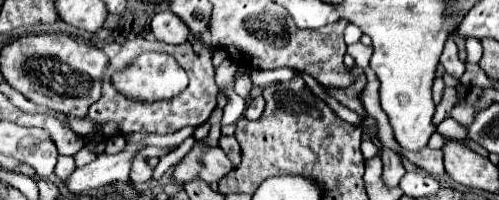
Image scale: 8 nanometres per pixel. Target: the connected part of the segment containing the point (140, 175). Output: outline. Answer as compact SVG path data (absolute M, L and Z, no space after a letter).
M144 148L142 152L138 152L134 158L132 158L132 168L130 168L130 180L134 182L148 182L152 178L152 170L150 170L150 164L148 164L148 158L150 156L162 156L162 154L168 154L170 150L174 148Z

